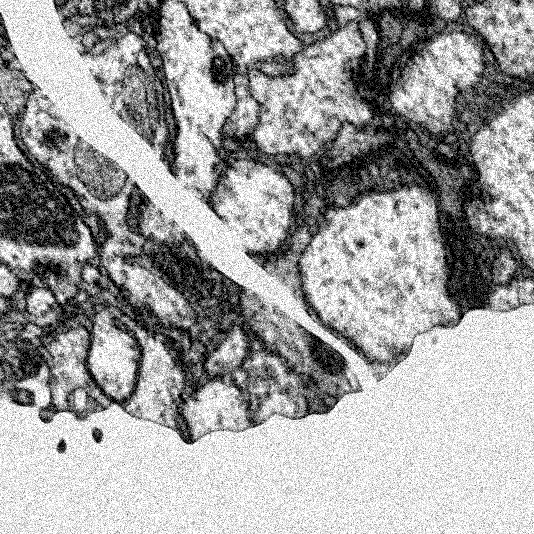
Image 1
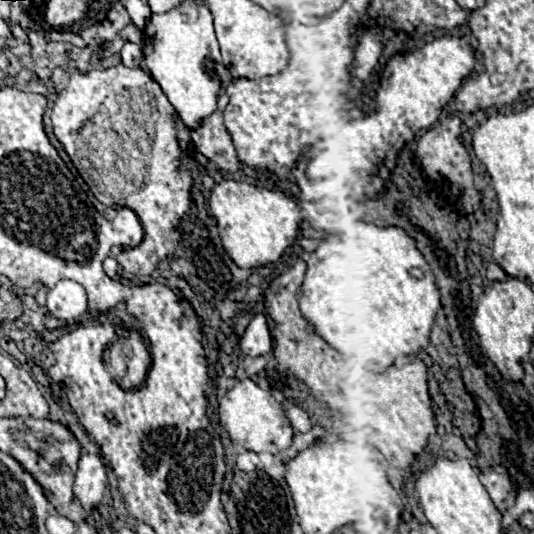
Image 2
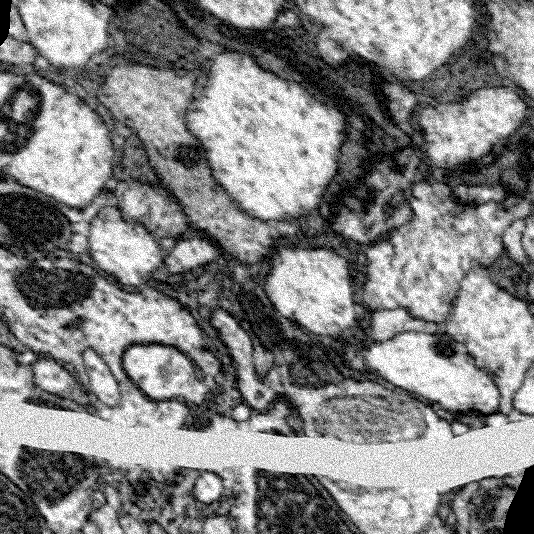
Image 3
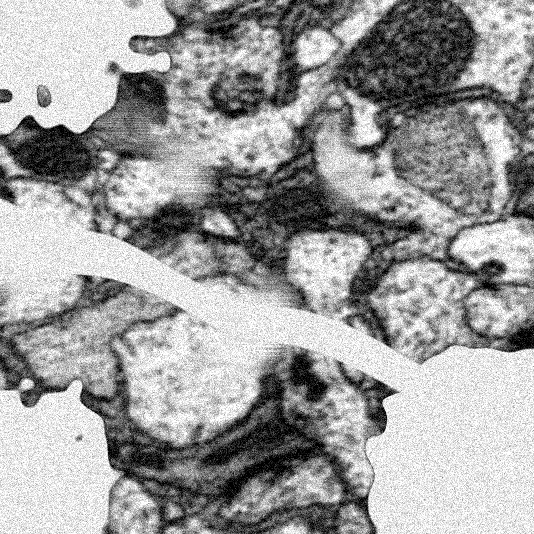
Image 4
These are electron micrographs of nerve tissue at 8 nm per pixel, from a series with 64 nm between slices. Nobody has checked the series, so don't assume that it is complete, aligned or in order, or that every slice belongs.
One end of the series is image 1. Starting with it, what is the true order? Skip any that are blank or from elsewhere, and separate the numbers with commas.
1, 3, 2, 4

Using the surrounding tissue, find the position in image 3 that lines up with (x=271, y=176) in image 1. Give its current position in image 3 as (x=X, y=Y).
(x=343, y=281)

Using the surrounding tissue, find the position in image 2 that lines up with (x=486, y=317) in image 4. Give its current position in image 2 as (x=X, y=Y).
(x=264, y=51)

